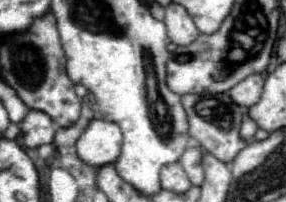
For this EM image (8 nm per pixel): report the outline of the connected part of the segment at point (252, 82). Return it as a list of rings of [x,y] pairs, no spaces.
[[[253,74],[253,76],[247,76],[241,84],[237,84],[235,88],[231,88],[231,98],[235,104],[239,106],[253,106],[257,104],[259,96],[261,96],[261,90],[263,90],[263,76],[261,74]]]

